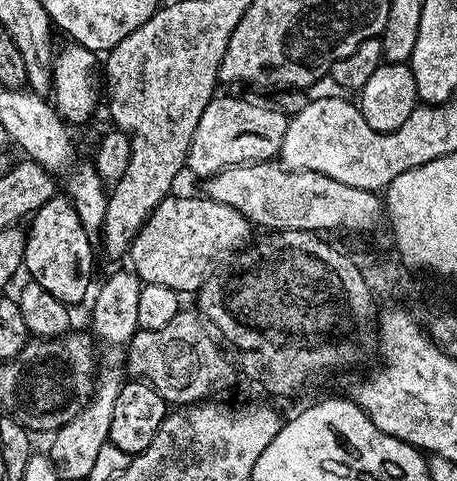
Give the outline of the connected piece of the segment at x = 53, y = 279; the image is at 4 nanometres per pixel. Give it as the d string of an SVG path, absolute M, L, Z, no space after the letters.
M58 194L49 199L33 214L29 223L23 265L26 273L29 272L28 277L68 306L75 306L85 298L87 300L89 280L93 274L92 239L68 197Z

